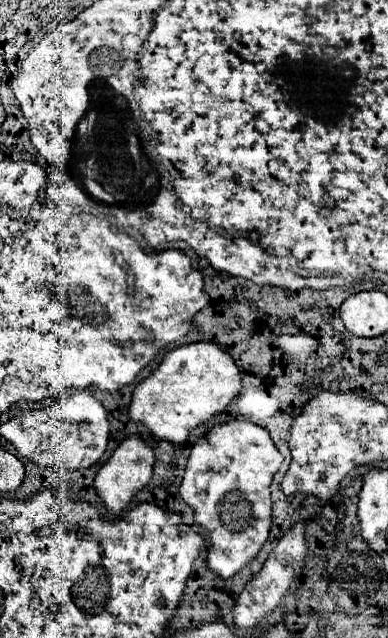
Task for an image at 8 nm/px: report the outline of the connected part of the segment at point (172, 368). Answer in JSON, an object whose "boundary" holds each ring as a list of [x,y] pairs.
{"boundary":[[[191,343],[177,347],[165,355],[157,371],[141,381],[133,391],[129,417],[143,423],[153,439],[181,445],[193,427],[223,413],[227,405],[241,393],[241,373],[233,359],[213,343]]]}

